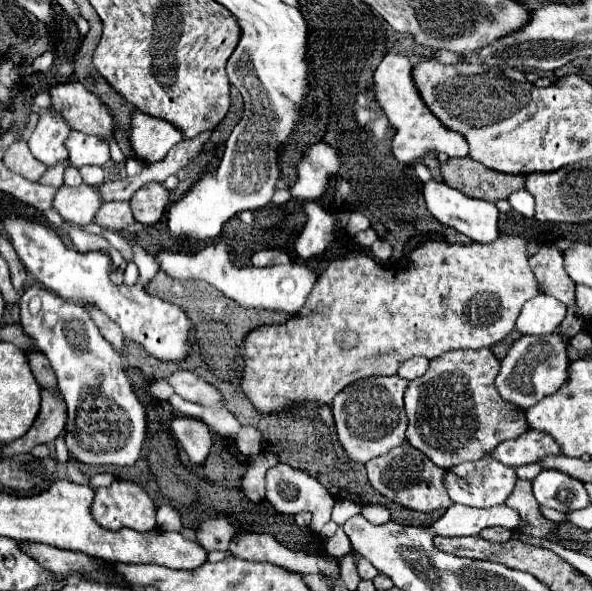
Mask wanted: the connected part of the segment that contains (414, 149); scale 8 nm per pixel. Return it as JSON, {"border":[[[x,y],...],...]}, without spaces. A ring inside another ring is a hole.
{"border":[[[388,53],[382,63],[378,65],[374,73],[374,89],[376,99],[386,113],[392,127],[396,127],[396,135],[392,139],[392,155],[400,163],[414,163],[416,159],[428,152],[430,141],[430,153],[446,153],[448,157],[466,157],[468,155],[468,143],[460,133],[454,133],[446,129],[430,110],[426,107],[418,93],[418,89],[412,83],[412,69],[414,63],[398,53]]]}

